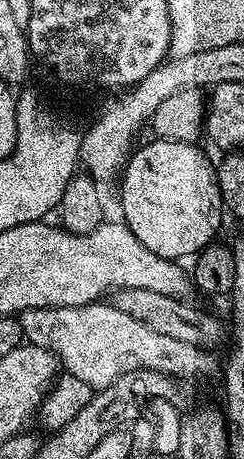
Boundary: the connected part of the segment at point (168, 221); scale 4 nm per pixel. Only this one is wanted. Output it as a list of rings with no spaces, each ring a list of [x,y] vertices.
[[[155,138],[154,143],[146,143],[142,148],[135,150],[133,154],[126,159],[124,163],[124,170],[121,172],[120,180],[122,179],[122,215],[126,226],[132,229],[132,233],[136,233],[136,239],[142,245],[148,245],[148,249],[152,249],[152,253],[156,253],[165,259],[172,259],[175,261],[185,260],[185,255],[189,257],[197,256],[198,252],[209,247],[211,243],[215,242],[218,231],[218,226],[222,223],[222,215],[224,216],[224,208],[222,206],[222,194],[218,188],[218,172],[215,164],[209,163],[206,160],[206,155],[201,151],[201,146],[192,143],[181,143],[180,141],[170,141],[168,139]]]

